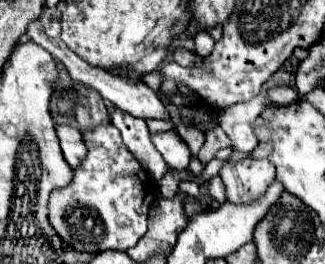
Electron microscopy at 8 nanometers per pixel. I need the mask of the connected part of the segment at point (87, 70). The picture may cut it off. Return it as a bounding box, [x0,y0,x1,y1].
[25,20,167,120]

